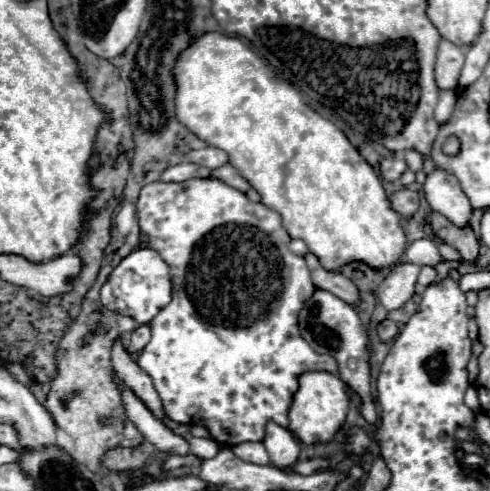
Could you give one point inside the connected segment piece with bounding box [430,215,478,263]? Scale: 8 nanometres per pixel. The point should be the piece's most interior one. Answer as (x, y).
(463, 239)

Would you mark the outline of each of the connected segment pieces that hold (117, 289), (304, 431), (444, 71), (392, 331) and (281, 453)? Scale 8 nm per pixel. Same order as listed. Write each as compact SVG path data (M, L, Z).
M134 249L122 263L110 273L108 281L102 285L102 303L106 309L132 317L138 325L150 323L156 313L166 307L172 299L172 281L168 265L152 249Z
M310 371L300 377L300 387L294 395L290 407L290 429L300 437L302 443L330 443L334 441L336 433L342 429L346 415L348 415L348 391L340 377L326 373L326 371Z
M442 39L438 45L438 59L436 59L436 83L440 89L456 89L458 77L464 65L464 49L454 45L448 39Z
M386 319L384 323L378 325L378 335L380 335L382 341L390 341L396 333L398 333L398 327L396 327L396 323L390 321L390 319Z
M268 423L266 427L266 437L264 437L264 447L270 455L270 461L286 471L286 473L292 473L292 467L296 465L298 457L300 457L300 445L292 439L290 431L280 427L280 425L274 425L274 423Z

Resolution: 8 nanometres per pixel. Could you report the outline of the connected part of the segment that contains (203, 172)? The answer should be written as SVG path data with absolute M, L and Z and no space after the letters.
M194 165L194 167L170 167L162 173L162 181L186 181L192 177L210 177L210 171L206 167Z

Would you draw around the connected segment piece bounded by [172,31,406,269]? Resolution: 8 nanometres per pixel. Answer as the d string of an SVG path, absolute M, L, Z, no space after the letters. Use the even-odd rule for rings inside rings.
M216 31L202 33L200 37L192 39L192 43L186 49L180 51L180 55L178 55L176 63L174 63L172 73L174 73L174 85L176 85L174 103L176 103L176 117L178 117L178 121L188 131L192 131L198 139L202 139L204 143L214 145L214 147L218 147L218 149L228 153L230 165L260 193L262 203L266 207L270 207L270 209L280 213L282 225L286 227L290 237L306 241L310 253L314 253L320 259L322 267L326 267L326 269L340 269L340 265L344 265L348 261L364 261L366 265L370 265L374 269L382 269L382 267L388 267L388 265L396 265L402 259L404 249L406 249L406 237L404 237L404 231L400 227L400 215L390 207L390 201L388 201L388 197L384 193L382 181L376 177L374 169L362 159L362 155L352 147L352 143L344 137L344 133L332 121L324 119L314 109L310 109L306 103L302 103L302 97L292 87L292 83L286 81L286 79L276 77L274 69L270 65L266 65L246 43L242 43L236 37L226 37L222 33L216 33Z

